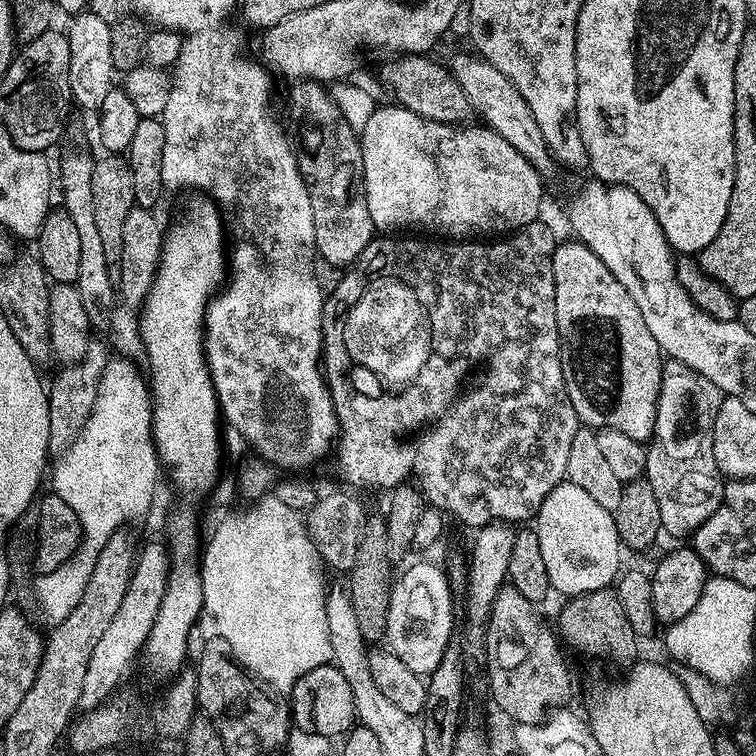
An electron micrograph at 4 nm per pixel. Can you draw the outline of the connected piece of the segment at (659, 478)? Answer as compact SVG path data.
M677 360L663 361L659 398L656 403L655 430L647 445L644 479L657 499L661 531L666 536L684 539L691 537L698 526L702 526L721 505L726 482L720 467L717 466L717 459L714 458L713 426L723 397L714 382L710 382L710 378L702 378L698 370L690 370L690 366Z

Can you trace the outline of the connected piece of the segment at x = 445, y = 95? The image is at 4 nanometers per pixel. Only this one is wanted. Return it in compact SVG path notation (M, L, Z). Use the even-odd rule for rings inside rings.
M397 55L378 71L378 79L384 86L385 93L392 96L399 107L418 114L422 120L435 120L437 116L444 124L463 125L473 119L474 113L470 102L462 94L462 86L449 72L447 67L435 64L427 55ZM440 112L440 113L436 113Z

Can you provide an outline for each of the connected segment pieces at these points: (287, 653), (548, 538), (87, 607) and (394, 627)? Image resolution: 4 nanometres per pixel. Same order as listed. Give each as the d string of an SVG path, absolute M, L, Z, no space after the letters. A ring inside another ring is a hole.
M269 494L248 506L245 512L240 512L237 516L228 516L216 529L212 532L212 541L203 549L202 552L202 579L204 581L204 589L202 590L202 598L204 599L203 615L208 616L208 620L212 623L211 635L215 639L227 642L232 651L236 663L244 660L246 664L252 665L256 672L260 672L261 676L265 676L268 680L272 680L273 684L280 685L280 688L293 688L298 682L298 678L302 678L302 674L306 674L310 670L314 670L318 666L329 663L333 659L330 644L330 630L327 629L326 606L326 585L320 577L321 561L316 555L316 547L313 546L312 540L308 536L308 528L306 520L297 509L290 507L287 499L279 500L276 494Z
M569 482L554 486L554 490L550 490L550 494L536 512L534 531L538 534L538 546L542 546L542 558L546 562L546 574L553 593L561 592L561 597L564 598L581 596L607 588L617 579L621 571L622 545L616 529L616 517L611 511L594 502L581 486Z
M124 528L112 534L106 546L97 551L91 576L78 606L47 635L34 684L4 725L2 736L26 736L32 740L32 744L36 744L36 750L55 753L58 737L61 739L65 735L73 719L72 712L75 713L79 707L86 665L90 663L94 647L122 604L122 597L126 594L126 587L133 574L137 552L133 536Z
M412 564L404 573L395 577L389 594L389 612L383 639L388 651L393 652L414 674L425 678L442 662L449 644L453 643L452 631L457 631L458 616L452 605L454 593L448 582L448 573L436 564Z

